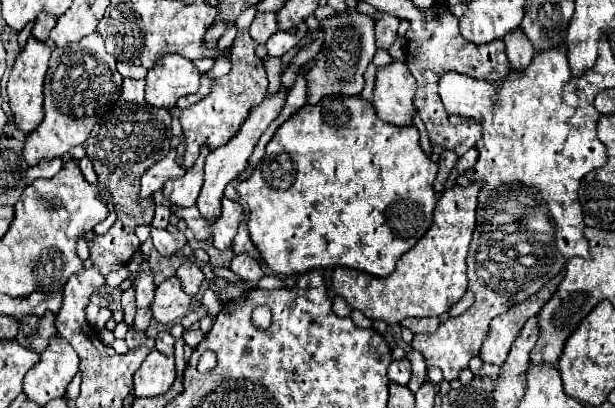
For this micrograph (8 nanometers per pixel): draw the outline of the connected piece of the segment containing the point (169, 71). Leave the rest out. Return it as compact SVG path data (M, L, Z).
M179 55L161 57L145 77L145 101L153 107L175 107L181 95L199 91L201 73L191 61Z

